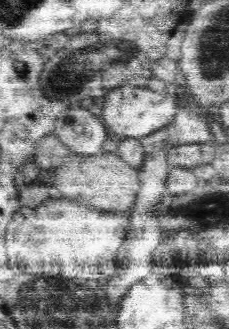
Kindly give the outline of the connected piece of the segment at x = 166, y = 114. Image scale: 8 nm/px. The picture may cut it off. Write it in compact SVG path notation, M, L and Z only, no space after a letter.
M124 85L105 96L105 103L99 117L109 132L114 132L124 139L141 139L167 127L174 120L179 109L174 95L168 92L157 93L149 88Z

